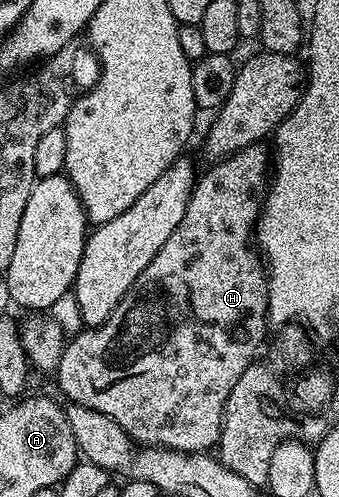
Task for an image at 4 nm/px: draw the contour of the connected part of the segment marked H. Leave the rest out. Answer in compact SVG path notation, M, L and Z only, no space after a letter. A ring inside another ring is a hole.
M263 143L251 144L245 148L237 148L233 156L225 156L217 159L216 164L208 173L201 175L196 181L194 190L190 194L190 202L186 206L186 214L182 214L182 222L178 222L177 228L174 230L174 234L170 234L170 238L166 238L166 242L162 246L162 250L158 250L158 254L154 254L154 262L150 262L150 266L146 266L146 270L142 270L142 274L138 274L138 278L134 282L134 286L126 294L126 298L122 298L122 302L118 302L116 309L110 314L110 318L106 318L106 322L95 326L85 327L85 332L80 332L76 337L69 339L64 346L64 353L56 371L54 373L54 379L60 386L61 390L65 392L69 397L67 398L71 403L81 404L86 406L90 410L98 410L98 414L106 414L106 418L114 418L114 422L118 422L118 426L122 426L122 430L128 437L135 440L137 445L140 446L155 446L158 448L167 448L169 452L202 452L207 453L209 450L215 449L220 442L220 427L222 426L222 414L226 410L226 398L230 398L230 390L234 390L234 385L238 383L238 378L242 378L242 370L246 370L257 359L256 351L260 348L260 339L264 336L264 331L270 328L270 321L268 318L268 273L266 271L266 265L259 253L254 250L253 241L250 237L253 235L256 220L260 216L260 209L262 207L262 201L266 195L266 185L270 180L270 152L264 149Z

